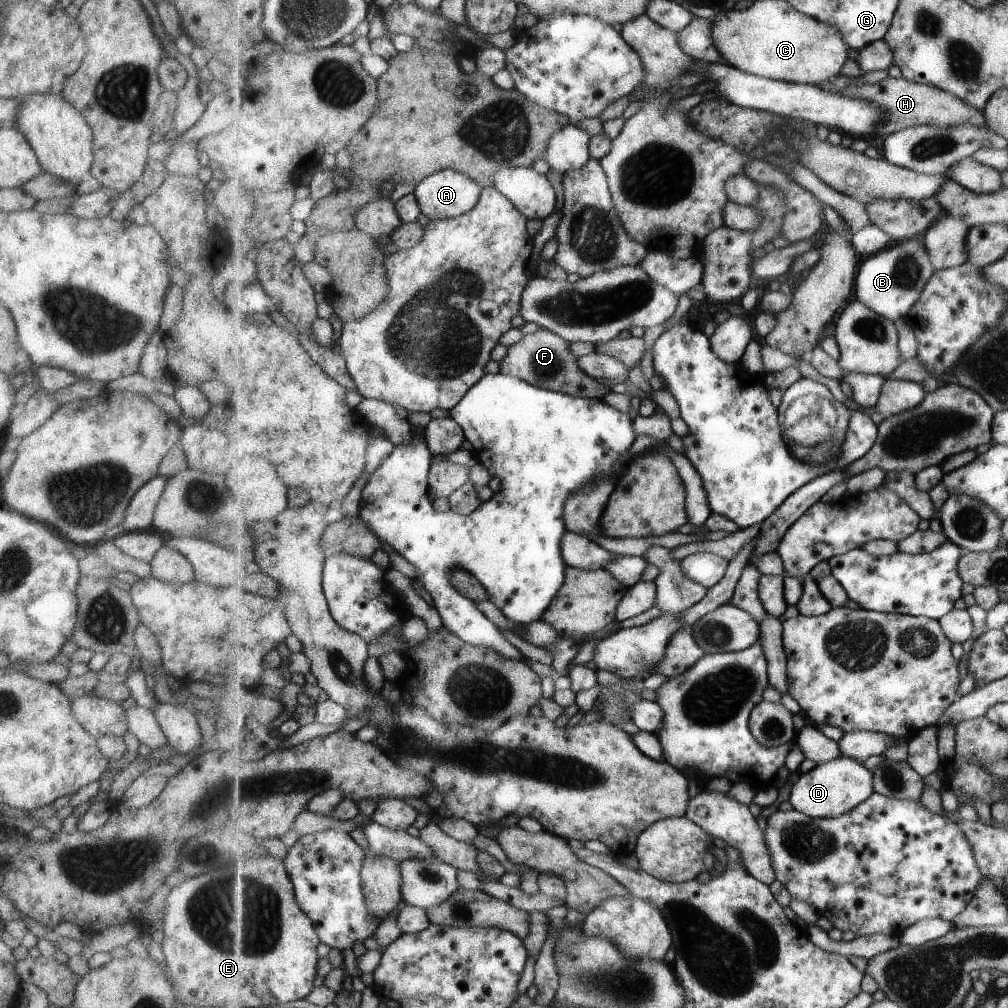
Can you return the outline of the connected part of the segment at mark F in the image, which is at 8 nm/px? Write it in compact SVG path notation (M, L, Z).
M540 329L524 334L516 343L507 347L506 355L499 361L501 372L528 382L529 384L590 399L605 399L609 394L609 387L599 379L589 376L578 362L579 358L571 352L565 338L551 332L549 329Z

